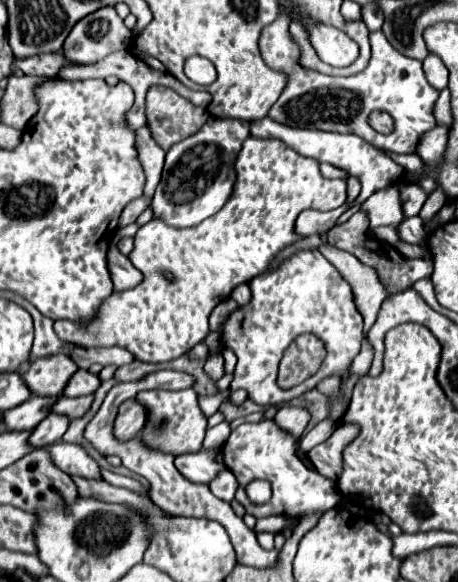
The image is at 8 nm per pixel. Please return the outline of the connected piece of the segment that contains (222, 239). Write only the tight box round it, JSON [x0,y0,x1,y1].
[55,136,347,362]

